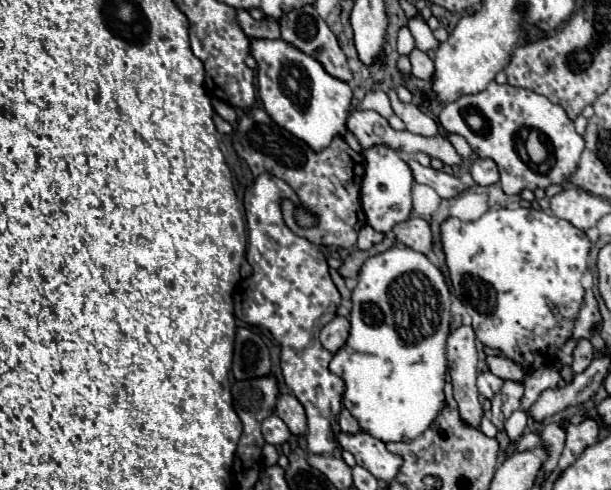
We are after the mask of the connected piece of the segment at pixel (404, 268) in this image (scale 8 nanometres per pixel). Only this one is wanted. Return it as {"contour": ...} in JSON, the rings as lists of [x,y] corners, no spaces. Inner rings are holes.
{"contour":[[[397,244],[363,264],[351,300],[349,338],[345,346],[333,354],[329,364],[329,370],[345,382],[343,406],[359,422],[361,430],[373,438],[381,442],[411,442],[433,424],[433,418],[437,418],[441,406],[445,406],[445,342],[451,332],[451,296],[447,282],[425,254]]]}

